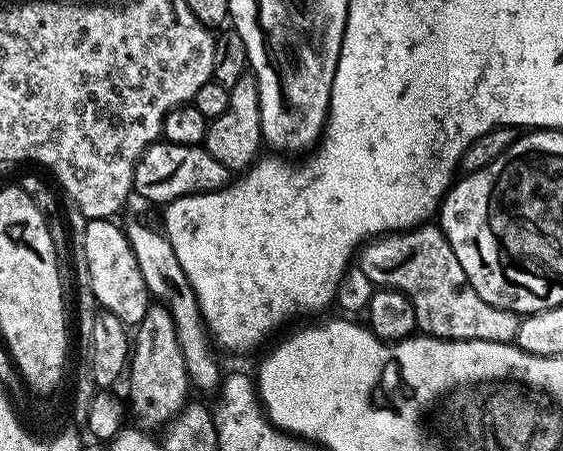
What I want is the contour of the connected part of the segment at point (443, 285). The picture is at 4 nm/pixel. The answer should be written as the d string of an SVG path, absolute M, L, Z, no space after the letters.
M435 224L416 226L413 230L382 235L364 245L357 254L357 267L365 272L375 288L400 290L417 312L417 327L424 335L450 342L489 340L514 343L520 315L485 304L469 284L465 268L453 252L449 240Z

